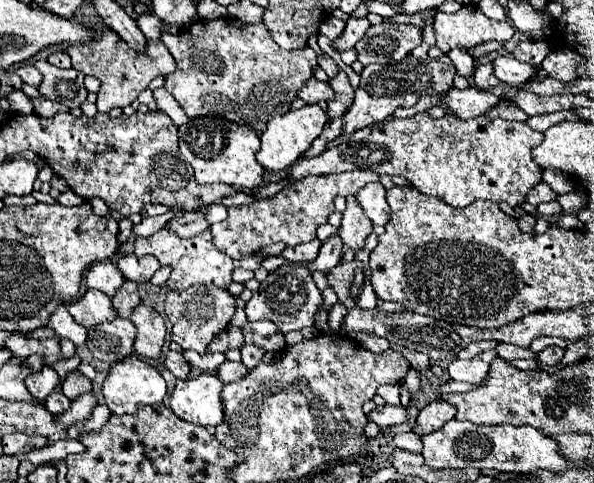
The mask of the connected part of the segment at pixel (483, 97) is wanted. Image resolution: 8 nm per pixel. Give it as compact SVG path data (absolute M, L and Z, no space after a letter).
M474 86L466 90L452 88L442 98L442 106L450 108L462 120L474 120L478 116L484 116L490 108L498 106L500 102L502 102L502 96L496 96L490 90L478 90Z

